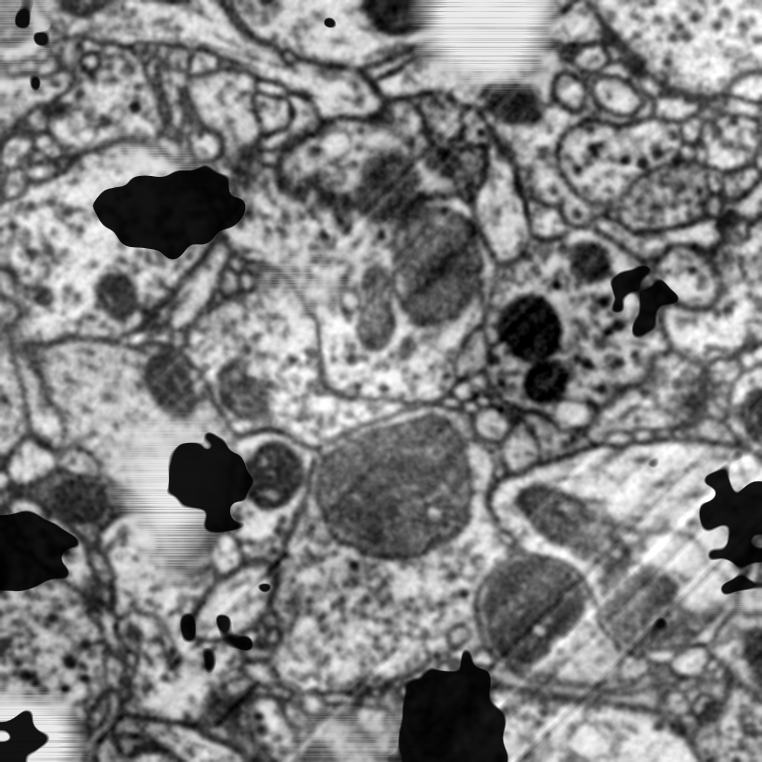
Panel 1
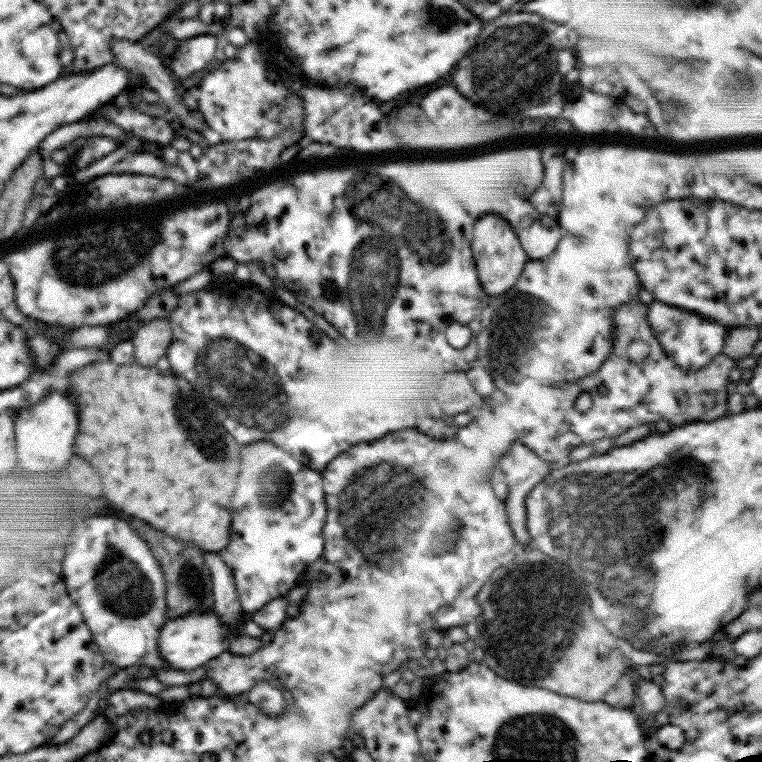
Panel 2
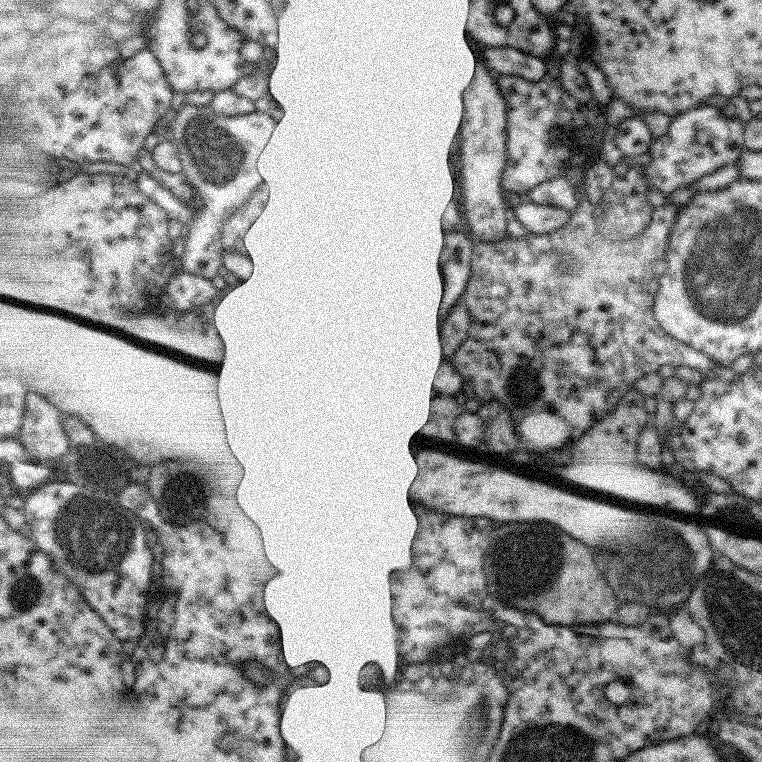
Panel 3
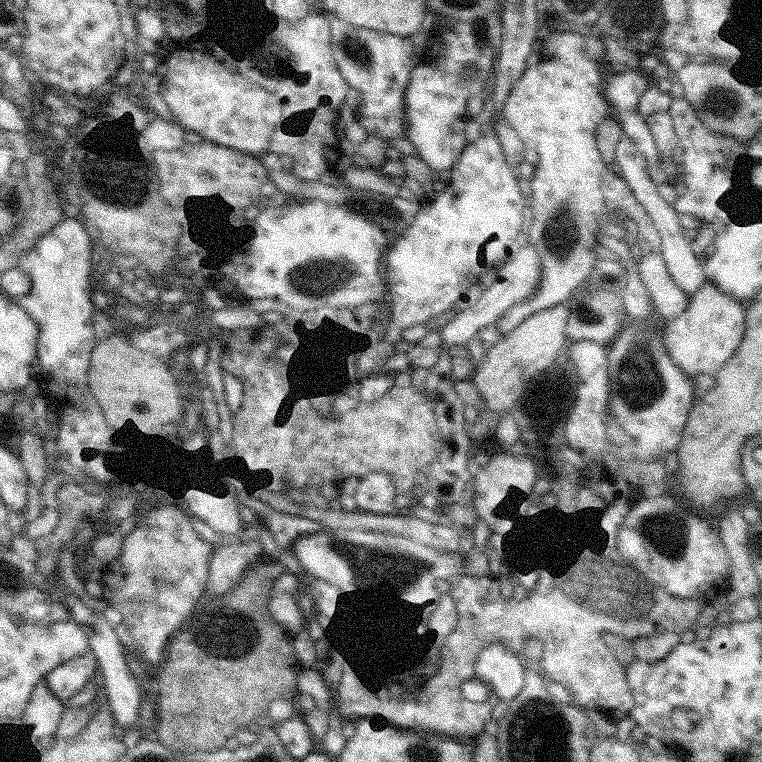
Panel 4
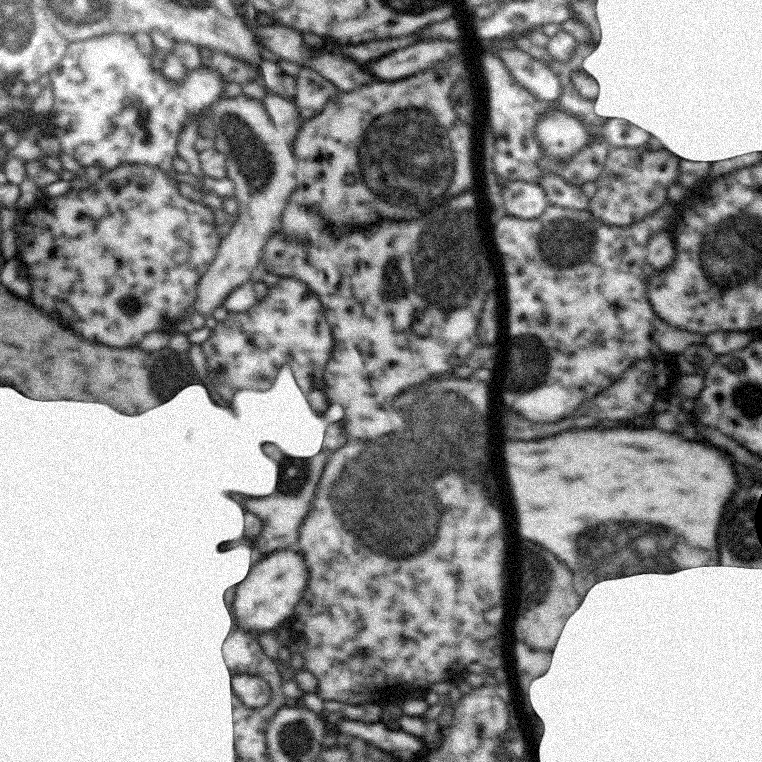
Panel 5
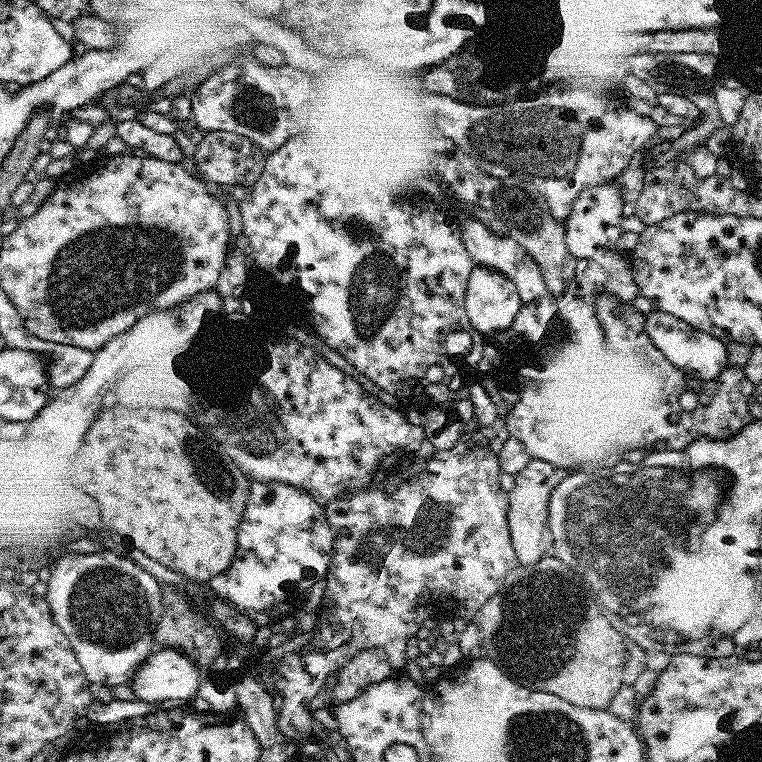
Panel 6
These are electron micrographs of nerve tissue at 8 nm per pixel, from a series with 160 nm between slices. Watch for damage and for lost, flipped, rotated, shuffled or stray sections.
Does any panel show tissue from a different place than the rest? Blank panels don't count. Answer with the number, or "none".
4

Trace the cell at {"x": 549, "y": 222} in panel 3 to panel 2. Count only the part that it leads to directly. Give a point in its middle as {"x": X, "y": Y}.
{"x": 538, "y": 234}

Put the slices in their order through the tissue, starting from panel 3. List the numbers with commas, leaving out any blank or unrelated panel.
3, 5, 1, 2, 6

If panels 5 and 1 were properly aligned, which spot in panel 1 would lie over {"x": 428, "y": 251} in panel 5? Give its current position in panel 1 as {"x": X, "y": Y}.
{"x": 413, "y": 268}

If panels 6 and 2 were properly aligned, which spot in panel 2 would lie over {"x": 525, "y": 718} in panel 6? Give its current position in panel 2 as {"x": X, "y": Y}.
{"x": 517, "y": 725}

